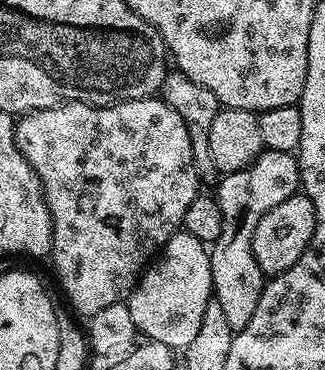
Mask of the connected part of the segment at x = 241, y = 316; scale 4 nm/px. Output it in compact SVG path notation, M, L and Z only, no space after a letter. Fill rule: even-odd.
M265 150L247 168L226 174L216 183L215 197L219 212L223 212L223 232L219 232L219 240L211 243L209 250L212 301L219 304L235 332L247 328L267 281L267 275L255 264L251 248L255 224L259 224L275 204L283 204L283 200L298 193L300 186L301 167L296 157L274 150Z

